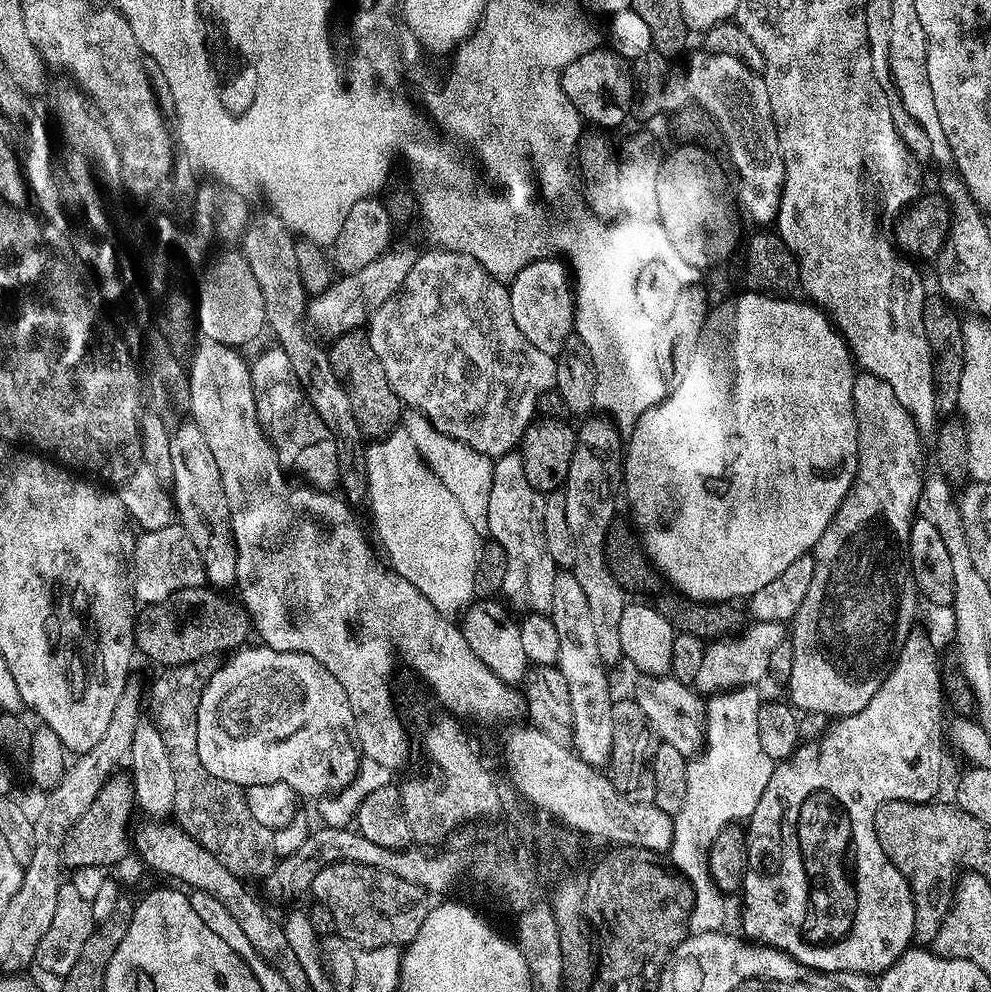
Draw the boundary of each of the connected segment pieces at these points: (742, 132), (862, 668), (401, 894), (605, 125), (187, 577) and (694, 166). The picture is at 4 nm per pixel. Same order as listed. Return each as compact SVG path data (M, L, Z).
M699 51L689 58L688 64L686 63L688 81L691 84L691 99L712 115L722 134L726 156L732 159L732 168L736 171L737 178L740 179L740 185L737 188L735 185L734 188L739 211L743 215L745 212L756 224L772 224L780 215L780 199L784 193L784 163L774 118L770 110L770 98L764 85L764 77L759 71L749 68L743 60L732 53Z
M871 374L857 375L856 381L854 382L852 401L854 402L854 418L856 419L856 429L858 430L858 438L856 439L858 442L856 476L852 479L852 488L848 492L847 498L842 502L842 506L838 506L838 510L834 514L830 524L826 526L822 538L818 538L815 548L811 551L811 556L816 562L813 577L810 581L810 588L806 591L806 596L797 610L794 623L791 625L793 628L790 628L790 643L794 650L794 666L790 670L790 674L786 677L786 684L788 684L789 688L789 697L787 696L787 699L790 701L791 707L799 710L801 713L803 713L802 711L836 712L835 714L861 712L866 706L866 702L870 702L872 695L880 689L880 681L885 675L894 653L897 651L898 641L909 635L910 632L908 619L911 618L912 612L910 609L904 608L904 603L908 600L908 584L910 588L910 564L906 559L906 553L908 550L908 536L912 530L912 522L917 515L916 504L918 508L918 501L921 499L924 491L924 481L926 479L926 473L923 472L924 444L920 441L923 440L922 434L917 430L912 415L905 410L902 402L898 402L898 398L891 386L886 381L880 380L877 376Z
M342 861L340 863L325 863L321 867L320 873L312 879L312 887L310 889L311 895L316 895L315 899L319 903L326 906L326 910L330 910L330 914L334 914L334 922L336 923L335 931L341 932L346 939L352 944L361 944L362 947L368 948L367 950L375 950L378 948L385 948L388 944L394 944L397 946L407 946L412 943L412 939L418 934L418 930L422 930L422 922L426 922L428 917L428 909L430 907L429 893L424 889L415 885L414 882L408 882L407 880L400 878L396 874L387 873L386 870L380 870L370 865L352 864L350 861Z
M593 50L574 58L570 66L560 76L560 85L570 98L570 102L576 108L589 125L600 130L612 130L616 128L624 119L629 119L629 109L632 107L632 77L630 68L625 61L621 60L615 52L611 50Z
M181 523L167 524L162 526L162 530L141 531L135 537L130 565L130 591L141 605L166 604L176 593L186 588L199 588L205 580L198 550Z
M676 146L665 155L658 174L655 215L660 215L660 228L669 246L692 268L708 268L724 259L725 263L738 247L738 212L730 195L730 184L728 188L716 160L719 159L705 148Z

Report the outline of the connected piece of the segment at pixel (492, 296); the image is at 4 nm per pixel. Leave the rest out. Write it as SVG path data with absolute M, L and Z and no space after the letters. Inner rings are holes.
M428 251L432 252L426 253L425 256L424 253L417 255L415 266L410 270L410 274L406 274L406 282L394 297L396 309L393 312L388 312L387 307L382 307L371 313L370 323L366 328L366 331L368 330L366 342L372 347L374 354L378 354L378 362L382 362L382 366L386 370L386 378L390 382L394 394L398 394L401 405L408 407L409 404L412 410L415 410L419 415L427 416L436 425L437 431L444 432L447 436L453 436L454 439L460 440L466 446L470 446L482 454L499 458L504 453L513 451L519 445L520 439L524 437L526 425L537 415L536 403L539 402L540 396L546 395L548 391L551 393L555 389L556 356L546 354L542 350L538 350L538 346L530 346L530 342L526 342L522 330L518 330L518 325L514 322L514 313L510 311L510 294L505 281L497 280L496 277L491 276L473 256L467 256L461 252Z

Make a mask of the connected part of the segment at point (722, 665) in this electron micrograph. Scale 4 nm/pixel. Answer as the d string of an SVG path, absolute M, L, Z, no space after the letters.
M757 619L752 623L741 636L713 639L705 647L704 663L694 681L695 687L700 687L707 694L719 694L725 690L759 685L759 680L769 675L770 650L785 639L786 628L781 621Z

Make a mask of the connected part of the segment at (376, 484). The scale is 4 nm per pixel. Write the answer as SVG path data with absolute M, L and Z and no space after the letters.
M397 430L367 446L368 453L362 465L368 485L366 508L372 511L372 524L388 555L387 563L391 571L414 585L435 606L436 611L453 614L456 610L460 612L467 609L473 603L471 600L474 600L474 570L482 547L482 540L476 537L479 536L478 529L472 525L470 518L466 518L462 506L458 506L458 498L454 498L454 494L450 494L450 490L438 482L430 466L426 466L414 442L410 442L410 434Z

